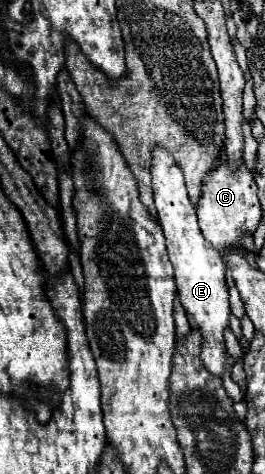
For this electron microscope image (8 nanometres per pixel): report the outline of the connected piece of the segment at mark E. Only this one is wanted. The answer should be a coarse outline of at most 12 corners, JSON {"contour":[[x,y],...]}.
{"contour":[[152,150],[158,222],[180,302],[222,378],[230,304],[224,260],[200,234],[184,174]]}

